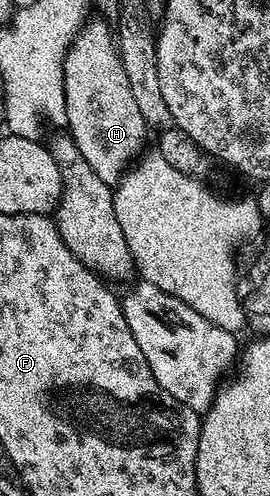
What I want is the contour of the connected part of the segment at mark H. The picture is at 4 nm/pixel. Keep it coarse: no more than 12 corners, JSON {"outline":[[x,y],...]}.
{"outline":[[95,17],[64,58],[63,122],[119,180],[150,134],[113,28]]}

